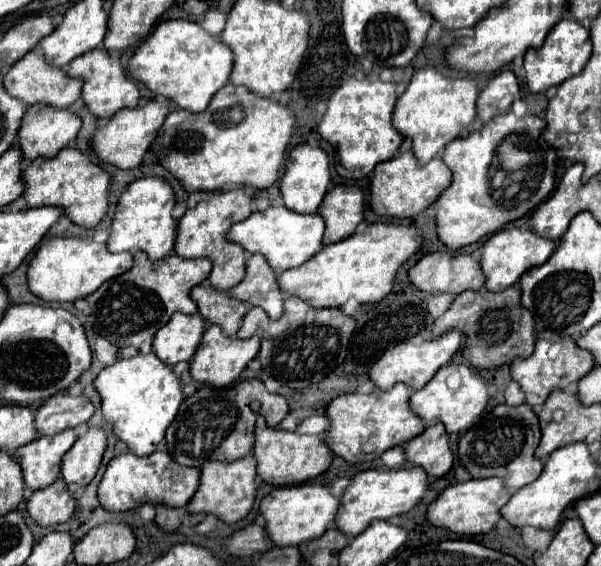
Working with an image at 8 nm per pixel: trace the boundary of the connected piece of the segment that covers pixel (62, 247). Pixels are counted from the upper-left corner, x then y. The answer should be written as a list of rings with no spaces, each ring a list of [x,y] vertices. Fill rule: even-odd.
[[[54,237],[34,255],[28,269],[28,285],[30,291],[44,301],[76,301],[88,297],[108,279],[126,273],[132,265],[132,253],[110,253],[106,243],[80,237]]]

